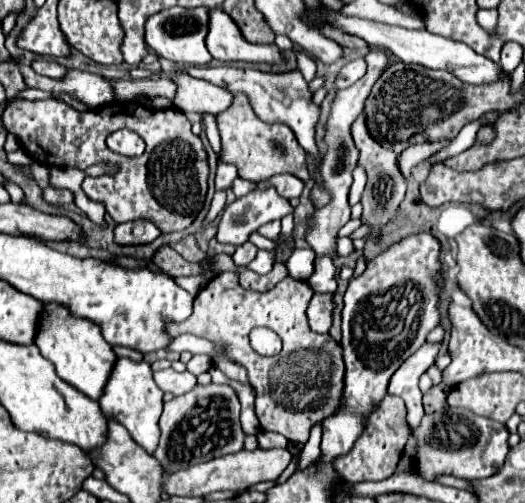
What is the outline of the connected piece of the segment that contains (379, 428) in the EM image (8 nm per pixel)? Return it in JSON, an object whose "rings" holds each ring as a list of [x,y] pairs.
{"rings":[[[387,394],[377,408],[367,416],[365,426],[353,448],[345,456],[333,458],[333,468],[339,472],[339,476],[347,482],[361,482],[361,480],[383,480],[391,476],[397,468],[397,462],[403,455],[403,446],[407,440],[405,430],[405,410],[403,402],[397,396]]]}

